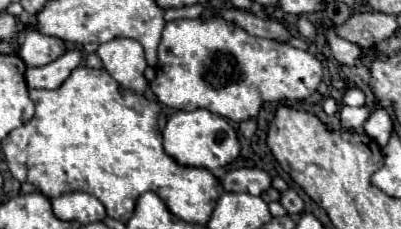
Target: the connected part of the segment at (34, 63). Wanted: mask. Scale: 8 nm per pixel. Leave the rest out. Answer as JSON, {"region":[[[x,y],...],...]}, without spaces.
{"region":[[[27,31],[19,49],[19,57],[25,61],[27,67],[41,67],[61,57],[65,49],[65,41],[57,37],[43,35],[39,31]]]}

